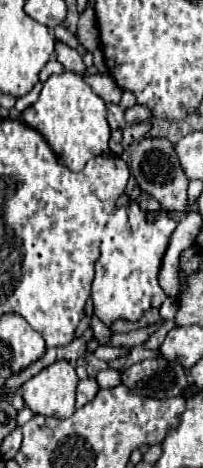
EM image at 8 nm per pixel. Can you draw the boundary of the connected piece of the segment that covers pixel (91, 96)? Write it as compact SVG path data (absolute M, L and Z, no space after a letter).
M73 72L53 74L43 84L39 100L21 114L23 122L37 130L57 158L71 170L79 172L87 160L99 154L107 154L109 142L109 124L105 120L105 102L91 90L91 86Z

